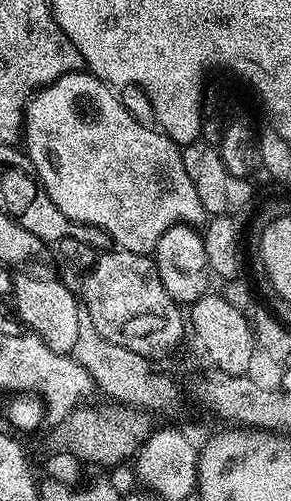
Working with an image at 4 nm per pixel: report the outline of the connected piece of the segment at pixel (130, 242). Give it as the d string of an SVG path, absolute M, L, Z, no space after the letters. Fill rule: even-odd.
M91 72L63 74L28 99L24 108L22 146L31 169L40 173L40 185L70 220L102 228L121 250L151 255L162 232L181 224L199 227L206 215L202 200L198 200L198 191L186 173L186 164L182 164L181 147L159 129L143 126L111 92ZM80 101L92 105L96 118L80 118ZM44 146L48 146L52 155L44 154Z

